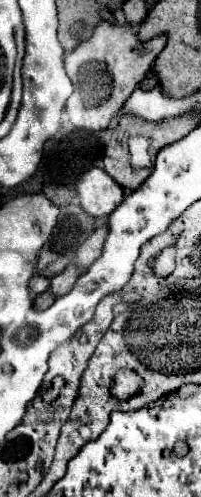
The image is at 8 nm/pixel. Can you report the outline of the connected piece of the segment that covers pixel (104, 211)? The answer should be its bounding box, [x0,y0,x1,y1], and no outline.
[76,167,124,217]

